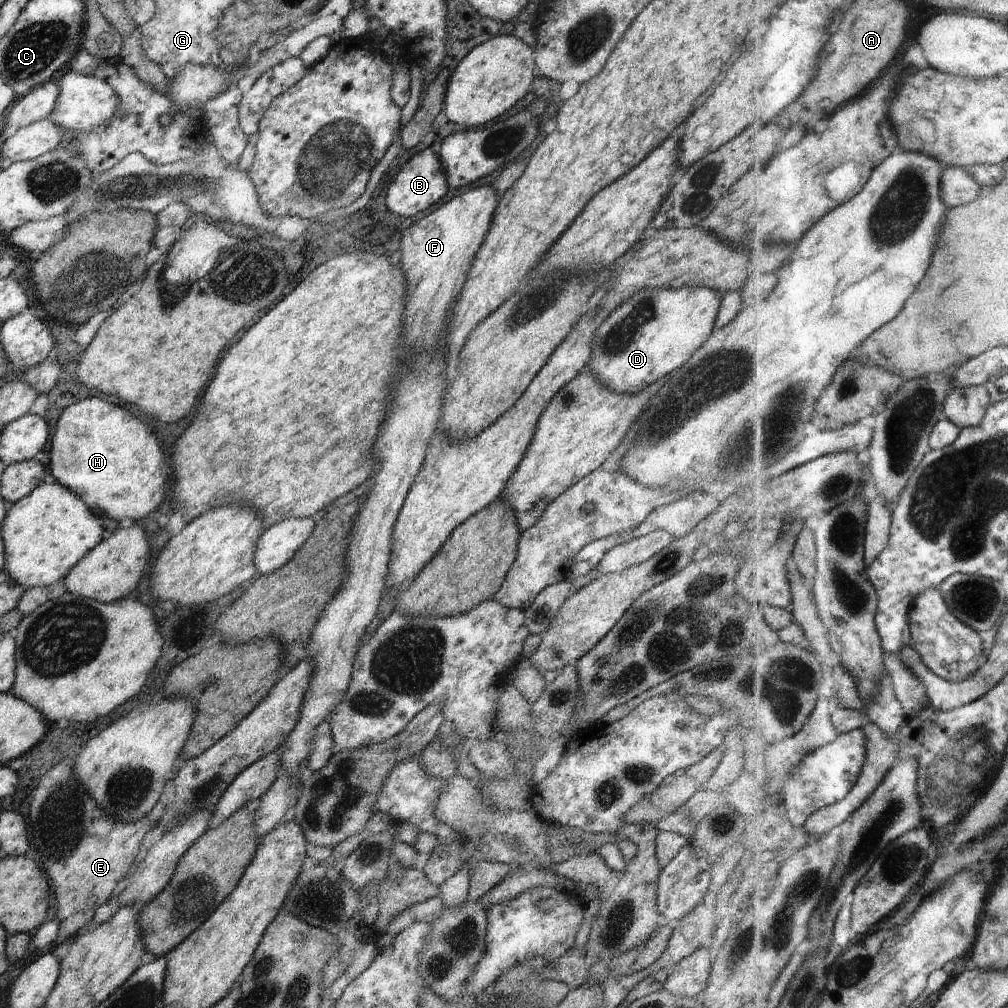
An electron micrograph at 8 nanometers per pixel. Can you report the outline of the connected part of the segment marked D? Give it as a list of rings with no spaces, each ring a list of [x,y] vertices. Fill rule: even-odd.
[[[706,287],[681,289],[645,289],[618,305],[595,332],[591,360],[586,367],[611,391],[620,394],[638,394],[640,391],[672,374],[708,340],[715,328],[720,294]]]

